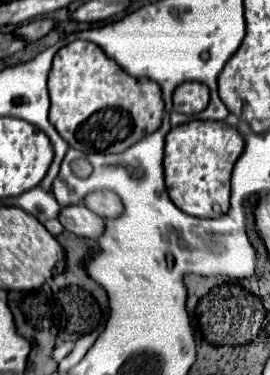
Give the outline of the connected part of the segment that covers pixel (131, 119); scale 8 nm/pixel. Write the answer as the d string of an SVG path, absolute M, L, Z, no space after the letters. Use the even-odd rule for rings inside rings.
M72 41L54 55L48 75L50 123L78 151L120 153L156 131L162 123L164 101L158 83L138 79L104 55L90 41Z

